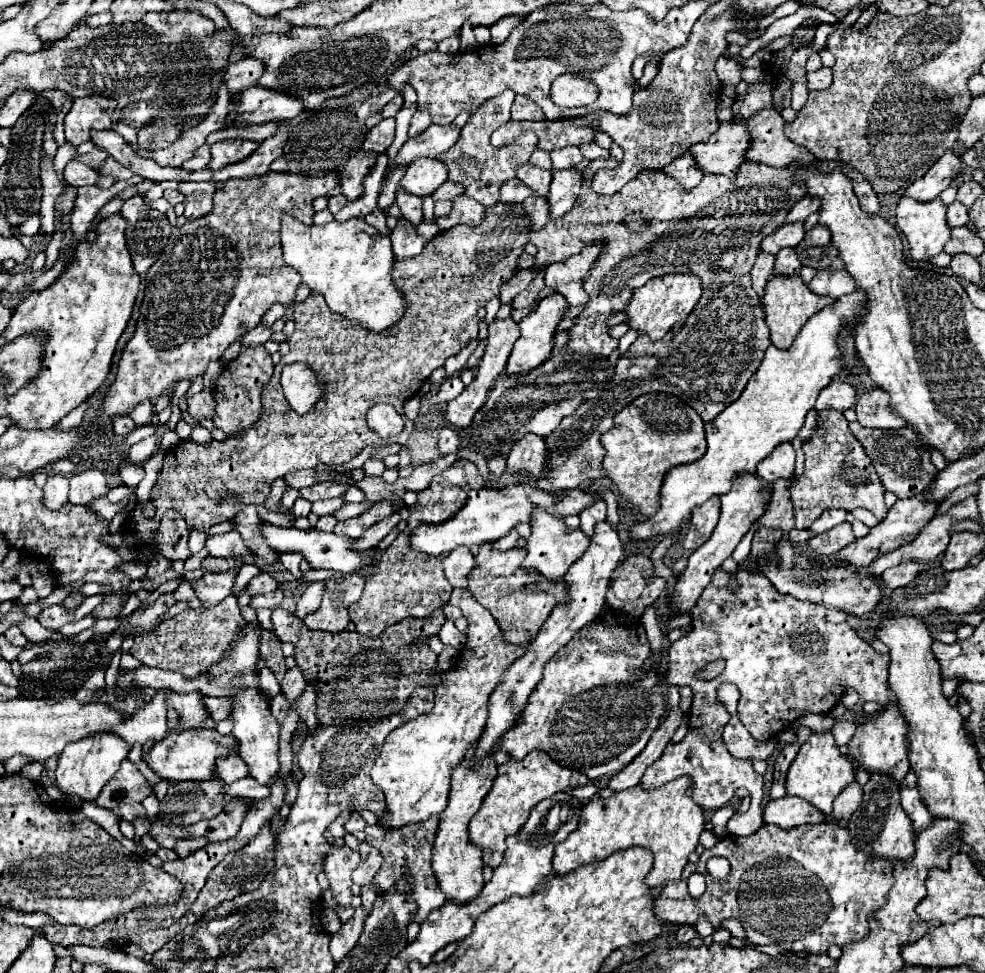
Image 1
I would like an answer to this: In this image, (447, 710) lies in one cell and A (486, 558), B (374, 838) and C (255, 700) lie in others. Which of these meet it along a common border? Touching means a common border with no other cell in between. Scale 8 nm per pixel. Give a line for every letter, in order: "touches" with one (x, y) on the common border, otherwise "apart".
A: touches (494, 619)
B: touches (406, 824)
C: apart

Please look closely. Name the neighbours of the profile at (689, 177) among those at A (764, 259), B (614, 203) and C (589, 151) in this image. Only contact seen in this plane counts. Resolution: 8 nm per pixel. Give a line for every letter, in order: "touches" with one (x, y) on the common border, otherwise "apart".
A: apart
B: touches (679, 183)
C: apart

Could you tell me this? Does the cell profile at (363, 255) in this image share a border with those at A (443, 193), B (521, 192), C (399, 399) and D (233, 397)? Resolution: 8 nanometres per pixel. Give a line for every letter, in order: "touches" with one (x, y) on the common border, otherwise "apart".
A: apart
B: apart
C: touches (356, 320)
D: apart

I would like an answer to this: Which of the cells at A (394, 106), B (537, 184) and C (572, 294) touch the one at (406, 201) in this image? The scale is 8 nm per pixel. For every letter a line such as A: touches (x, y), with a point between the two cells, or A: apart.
A: apart
B: apart
C: apart

